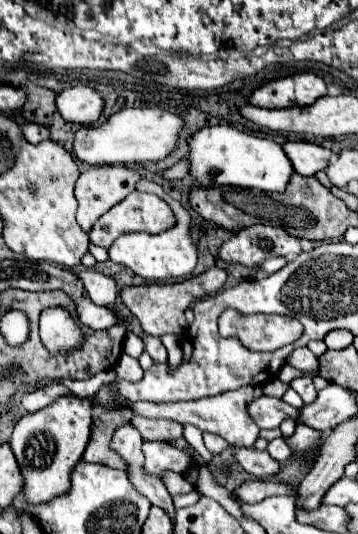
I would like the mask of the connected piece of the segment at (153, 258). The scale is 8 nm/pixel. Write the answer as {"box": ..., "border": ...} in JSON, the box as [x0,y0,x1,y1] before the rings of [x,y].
{"box":[108,178,196,282],"border":[[[140,178],[136,182],[136,190],[138,192],[148,192],[148,194],[156,194],[160,198],[164,198],[164,202],[172,208],[174,216],[176,216],[176,226],[166,230],[166,232],[160,232],[160,234],[146,234],[146,232],[126,232],[122,236],[118,236],[112,246],[108,248],[108,254],[110,254],[110,260],[114,260],[116,264],[122,264],[126,268],[130,268],[134,274],[146,278],[148,282],[166,282],[166,280],[172,280],[172,278],[182,278],[186,274],[190,274],[194,270],[194,264],[196,264],[196,246],[194,242],[190,240],[190,234],[188,234],[188,228],[190,228],[190,214],[182,208],[180,202],[176,202],[174,198],[170,198],[164,188],[154,182],[154,180],[146,180],[146,178]]]}

